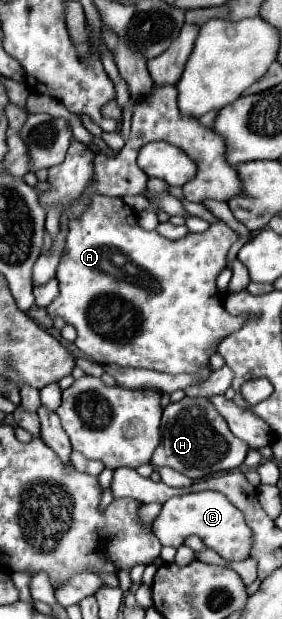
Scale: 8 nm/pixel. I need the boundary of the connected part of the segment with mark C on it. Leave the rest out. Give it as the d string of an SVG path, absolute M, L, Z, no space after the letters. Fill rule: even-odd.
M200 491L172 497L162 505L160 515L152 523L152 531L162 545L170 547L180 547L188 535L198 535L206 547L214 549L228 561L246 559L252 545L252 531L244 523L244 515L240 515L240 511L234 505L230 505L230 501L218 491Z

